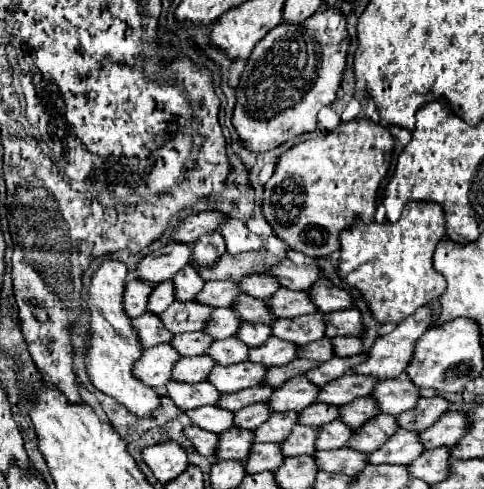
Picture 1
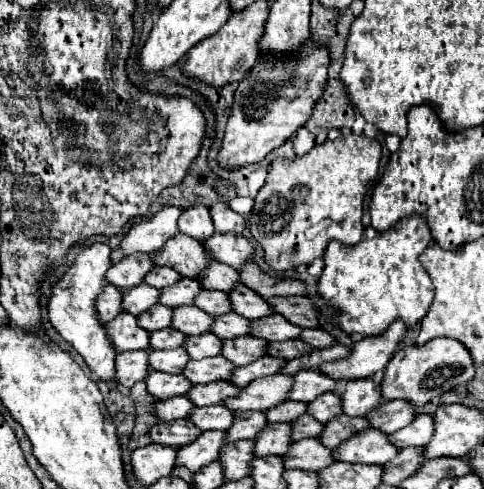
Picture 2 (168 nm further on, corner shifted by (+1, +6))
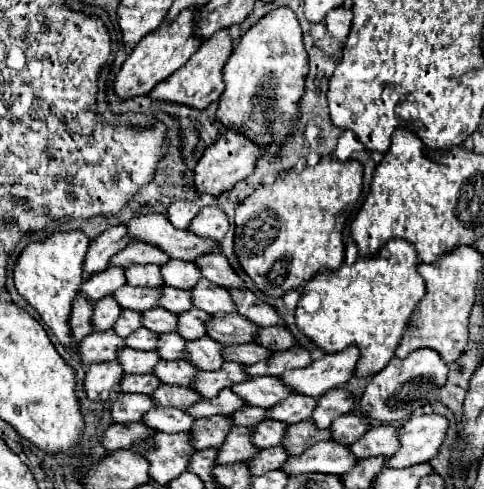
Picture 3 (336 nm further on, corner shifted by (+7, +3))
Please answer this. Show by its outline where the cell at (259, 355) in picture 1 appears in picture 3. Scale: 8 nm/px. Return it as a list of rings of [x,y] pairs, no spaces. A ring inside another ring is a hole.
[[[204,336],[200,340],[194,340],[192,344],[188,344],[192,348],[192,364],[200,364],[200,370],[218,370],[224,364],[224,344],[220,344],[218,340]]]

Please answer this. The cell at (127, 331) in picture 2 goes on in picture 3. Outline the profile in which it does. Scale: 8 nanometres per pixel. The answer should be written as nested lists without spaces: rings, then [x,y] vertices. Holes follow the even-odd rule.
[[[112,328],[104,332],[92,332],[80,342],[80,360],[82,364],[108,362],[118,358],[118,350],[126,348],[124,338],[120,338]]]

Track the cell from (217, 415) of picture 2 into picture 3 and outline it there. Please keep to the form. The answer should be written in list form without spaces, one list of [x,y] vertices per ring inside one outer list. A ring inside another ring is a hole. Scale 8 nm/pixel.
[[[154,408],[152,412],[148,412],[148,416],[144,416],[142,420],[144,424],[148,424],[150,428],[156,428],[158,432],[188,432],[194,426],[194,418],[178,408]]]

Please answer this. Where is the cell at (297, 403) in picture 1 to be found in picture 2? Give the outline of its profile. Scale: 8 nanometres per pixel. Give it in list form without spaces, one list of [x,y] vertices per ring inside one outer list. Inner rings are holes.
[[[276,373],[272,377],[262,377],[252,381],[234,397],[234,401],[222,401],[228,409],[234,411],[268,411],[282,403],[292,387],[292,377],[284,373]]]

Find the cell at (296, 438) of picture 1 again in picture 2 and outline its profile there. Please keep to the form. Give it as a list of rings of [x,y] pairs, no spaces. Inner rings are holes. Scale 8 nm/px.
[[[274,423],[266,425],[262,433],[254,439],[254,455],[256,457],[268,457],[268,455],[284,455],[290,447],[290,423]]]

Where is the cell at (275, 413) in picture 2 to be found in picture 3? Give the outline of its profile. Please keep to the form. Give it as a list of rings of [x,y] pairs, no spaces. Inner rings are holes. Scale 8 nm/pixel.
[[[248,406],[248,408],[242,408],[240,412],[234,412],[232,414],[232,420],[238,424],[238,426],[248,426],[248,428],[254,428],[258,426],[260,422],[268,420],[266,418],[266,408],[256,408],[256,406]]]

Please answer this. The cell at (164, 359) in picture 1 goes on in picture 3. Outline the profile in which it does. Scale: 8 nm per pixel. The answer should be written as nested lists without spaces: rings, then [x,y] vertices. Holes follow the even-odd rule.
[[[118,360],[90,364],[86,370],[86,392],[90,400],[108,400],[110,394],[120,386],[124,370]]]

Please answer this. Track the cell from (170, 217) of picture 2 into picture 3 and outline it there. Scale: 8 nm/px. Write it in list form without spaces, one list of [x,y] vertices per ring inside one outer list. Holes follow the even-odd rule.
[[[126,224],[112,226],[104,234],[100,234],[96,240],[90,240],[88,260],[84,260],[86,272],[88,274],[96,274],[96,272],[106,270],[110,266],[110,260],[120,250],[124,250],[130,242],[132,242],[132,236],[128,234],[128,226]]]

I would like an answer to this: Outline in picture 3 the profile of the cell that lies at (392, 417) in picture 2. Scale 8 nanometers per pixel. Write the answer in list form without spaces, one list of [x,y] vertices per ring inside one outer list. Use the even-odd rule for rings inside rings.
[[[344,414],[338,420],[334,420],[332,424],[332,440],[340,440],[342,444],[354,444],[356,440],[360,440],[368,430],[370,430],[370,418],[362,416],[362,414]]]

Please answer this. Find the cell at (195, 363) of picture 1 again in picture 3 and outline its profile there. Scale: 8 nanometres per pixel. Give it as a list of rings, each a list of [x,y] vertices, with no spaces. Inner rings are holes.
[[[134,348],[120,350],[120,358],[118,358],[118,362],[122,364],[126,374],[150,374],[150,372],[154,372],[154,368],[160,360],[162,358],[158,352],[142,352],[142,350],[134,350]]]

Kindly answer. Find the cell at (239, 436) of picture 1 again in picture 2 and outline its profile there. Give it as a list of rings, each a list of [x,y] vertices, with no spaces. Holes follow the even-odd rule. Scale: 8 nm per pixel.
[[[202,431],[198,439],[194,439],[190,445],[178,447],[176,467],[186,467],[190,473],[196,473],[200,467],[218,461],[222,445],[224,445],[224,433]]]

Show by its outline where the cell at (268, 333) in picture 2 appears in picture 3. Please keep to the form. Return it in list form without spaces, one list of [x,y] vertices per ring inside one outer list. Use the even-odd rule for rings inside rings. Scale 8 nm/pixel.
[[[216,314],[212,316],[212,324],[208,324],[208,336],[228,346],[254,342],[254,338],[258,336],[258,330],[260,330],[258,324],[252,324],[240,314],[232,314],[232,316]]]

